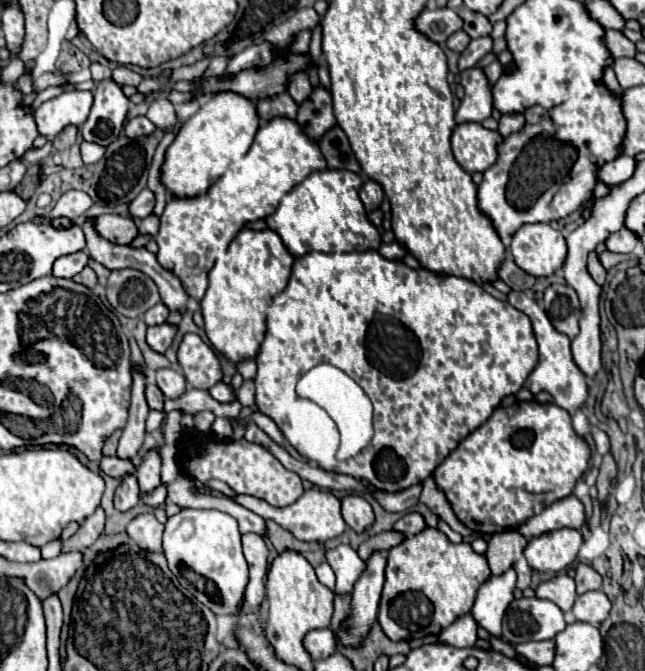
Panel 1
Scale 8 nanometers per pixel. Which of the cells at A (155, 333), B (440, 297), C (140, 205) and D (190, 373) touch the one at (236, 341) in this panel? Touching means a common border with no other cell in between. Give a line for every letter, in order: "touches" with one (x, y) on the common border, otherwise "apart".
A: apart
B: touches (263, 337)
C: apart
D: touches (211, 345)

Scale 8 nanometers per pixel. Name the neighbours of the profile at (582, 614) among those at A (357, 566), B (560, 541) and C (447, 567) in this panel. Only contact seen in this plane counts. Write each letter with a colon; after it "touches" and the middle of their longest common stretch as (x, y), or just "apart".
A: apart
B: apart
C: apart

